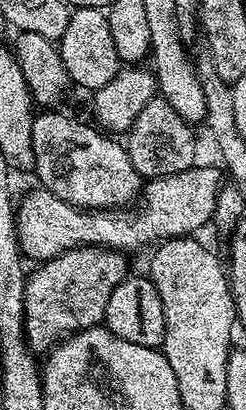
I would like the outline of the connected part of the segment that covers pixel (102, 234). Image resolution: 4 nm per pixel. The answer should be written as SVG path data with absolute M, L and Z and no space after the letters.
M195 165L180 173L149 180L140 192L140 202L133 209L82 211L68 205L68 201L60 201L51 191L30 191L16 207L22 254L27 260L45 261L77 247L109 247L112 251L131 253L137 247L149 248L159 241L193 236L198 233L194 231L205 223L207 226L214 217L216 197L224 182L223 172L215 167Z

